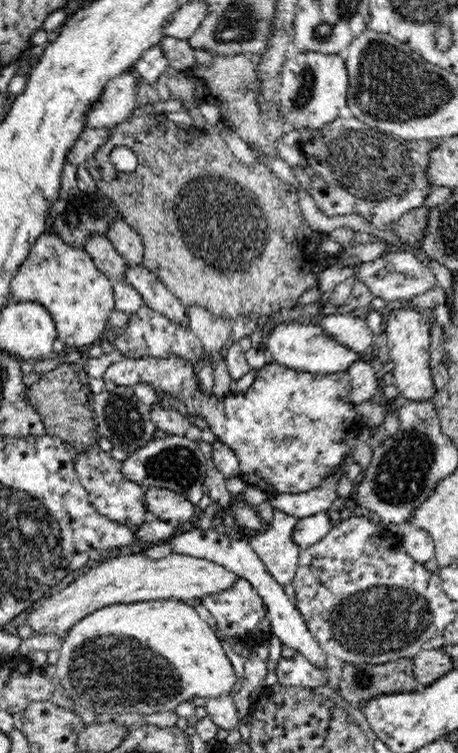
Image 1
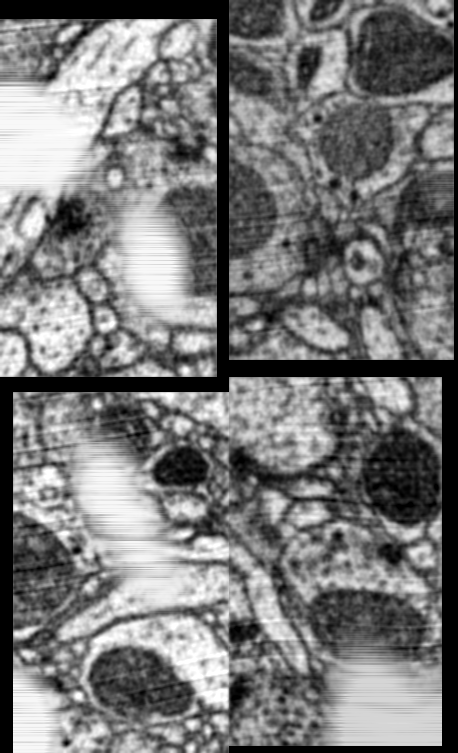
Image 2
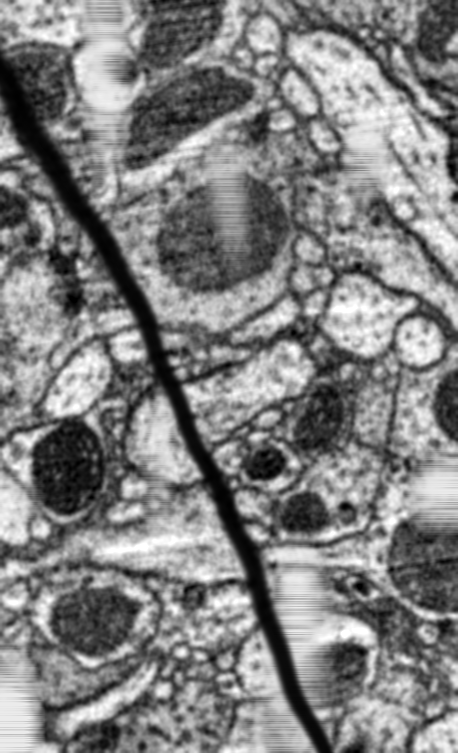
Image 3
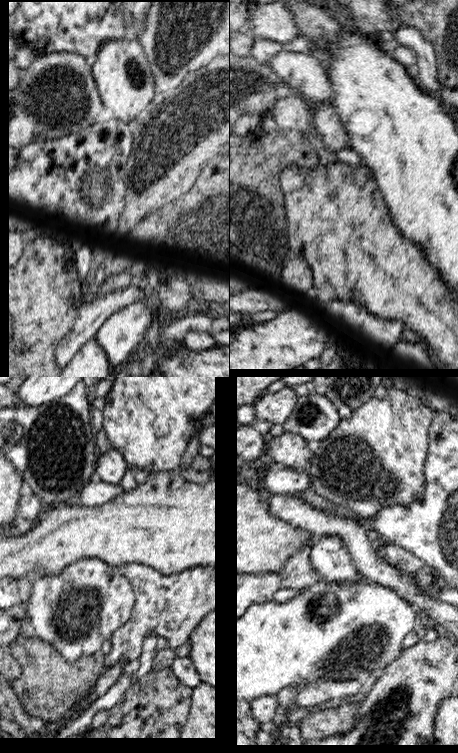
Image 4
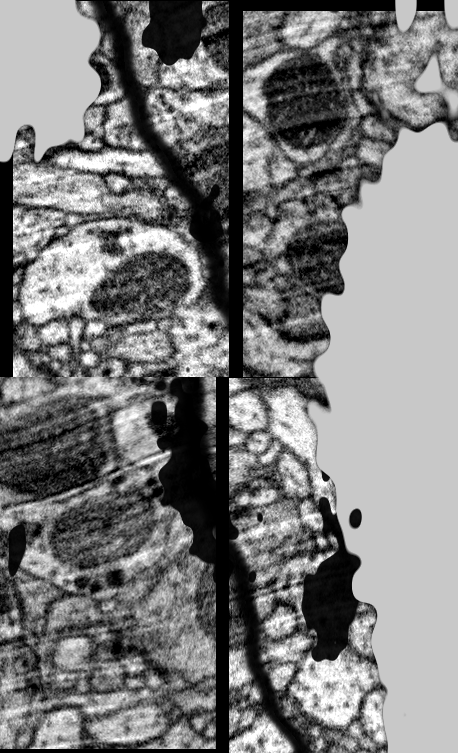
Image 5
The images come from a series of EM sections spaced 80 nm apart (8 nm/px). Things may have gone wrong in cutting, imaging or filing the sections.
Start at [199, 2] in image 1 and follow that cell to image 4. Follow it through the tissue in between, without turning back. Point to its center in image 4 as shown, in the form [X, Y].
[271, 21]

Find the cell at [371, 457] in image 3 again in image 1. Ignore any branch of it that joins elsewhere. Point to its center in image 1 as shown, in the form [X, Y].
[113, 495]

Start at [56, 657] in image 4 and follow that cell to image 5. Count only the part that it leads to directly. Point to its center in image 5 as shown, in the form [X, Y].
[304, 318]

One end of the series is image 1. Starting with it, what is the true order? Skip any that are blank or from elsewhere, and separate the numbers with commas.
1, 2, 5, 3, 4

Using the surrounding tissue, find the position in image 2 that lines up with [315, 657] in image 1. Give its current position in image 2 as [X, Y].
[291, 649]

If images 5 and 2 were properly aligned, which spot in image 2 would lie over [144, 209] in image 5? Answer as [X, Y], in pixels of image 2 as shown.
[130, 604]

